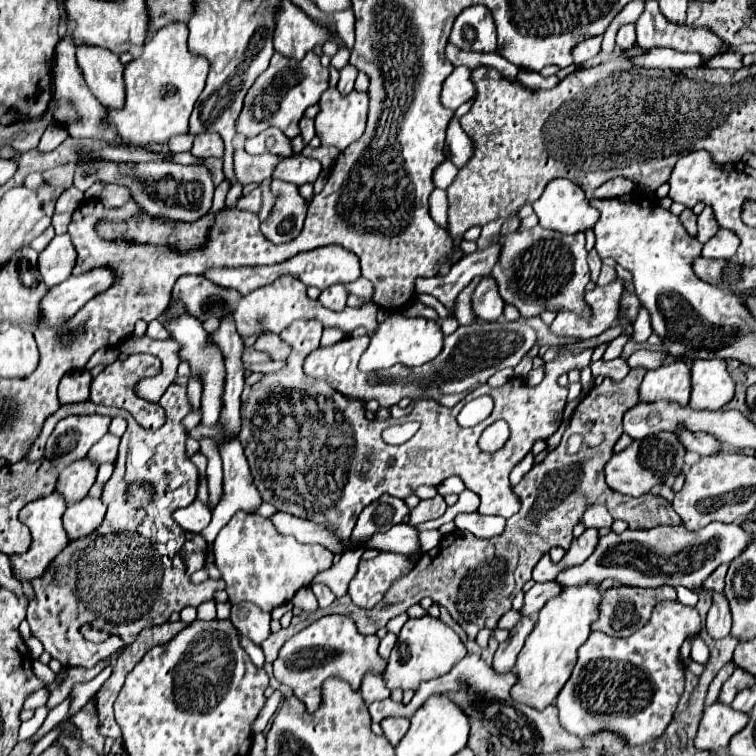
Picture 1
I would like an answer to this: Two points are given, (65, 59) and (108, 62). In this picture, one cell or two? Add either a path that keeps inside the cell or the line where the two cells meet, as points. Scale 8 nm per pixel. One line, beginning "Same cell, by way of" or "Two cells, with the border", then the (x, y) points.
Two cells, with the border (75, 46), (77, 64), (82, 72), (85, 84), (98, 98), (103, 109)

